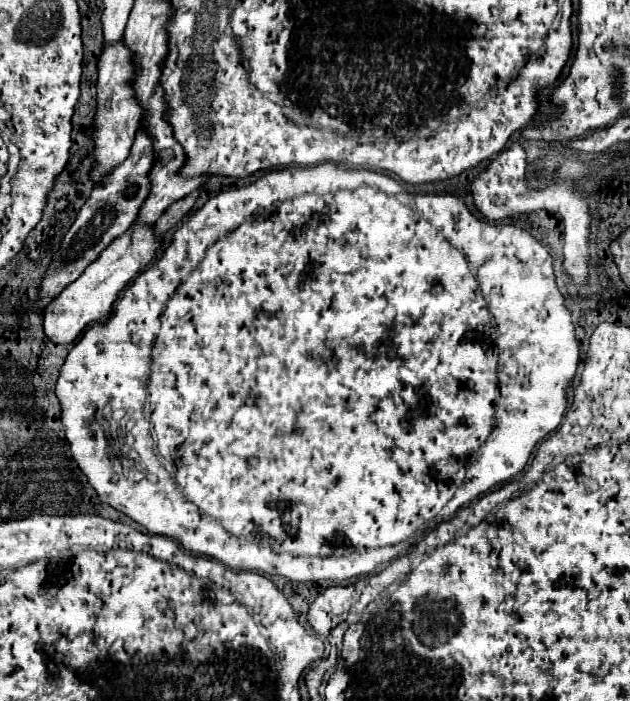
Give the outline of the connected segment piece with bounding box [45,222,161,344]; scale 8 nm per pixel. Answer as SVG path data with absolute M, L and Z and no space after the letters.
M133 222L127 232L115 238L115 242L101 252L97 262L89 264L85 272L45 308L45 334L51 342L71 344L87 324L109 318L109 310L117 300L117 294L141 268L145 268L155 258L157 250L161 248L161 238L155 234L153 226L155 224Z

